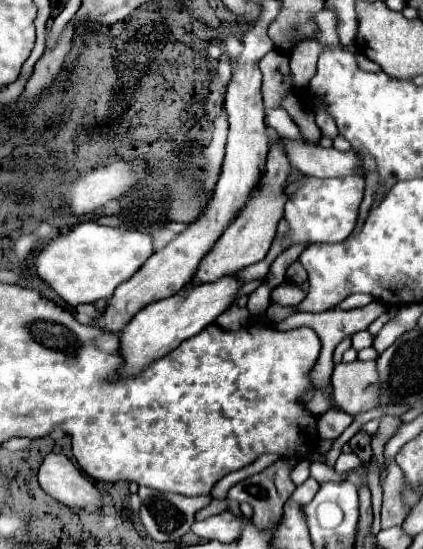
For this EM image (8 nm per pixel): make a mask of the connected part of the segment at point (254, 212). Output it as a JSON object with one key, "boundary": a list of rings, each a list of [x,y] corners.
{"boundary":[[[271,134],[271,142],[269,142],[269,154],[267,154],[267,166],[265,166],[265,186],[261,188],[259,196],[249,200],[249,204],[241,210],[241,214],[235,218],[235,222],[223,232],[223,236],[215,242],[215,246],[203,256],[203,260],[199,262],[191,282],[185,288],[193,288],[199,284],[207,284],[207,282],[217,282],[223,276],[233,276],[237,274],[241,268],[251,266],[259,260],[263,260],[269,252],[269,246],[275,238],[277,232],[277,222],[283,218],[281,210],[285,204],[285,194],[283,194],[283,186],[285,180],[289,176],[289,158],[285,154],[285,148],[279,142],[277,134]]]}

